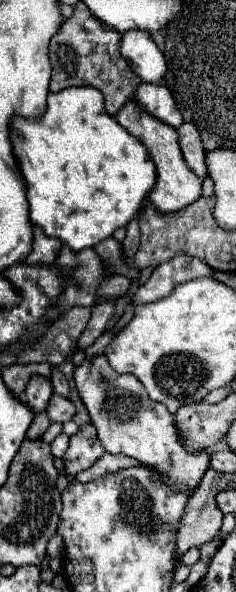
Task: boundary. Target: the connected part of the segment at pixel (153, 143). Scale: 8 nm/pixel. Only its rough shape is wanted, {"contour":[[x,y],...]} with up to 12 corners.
{"contour":[[129,99],[115,119],[155,161],[149,201],[191,205],[203,181],[185,167],[177,129]]}

